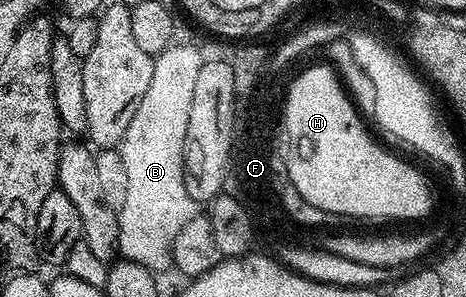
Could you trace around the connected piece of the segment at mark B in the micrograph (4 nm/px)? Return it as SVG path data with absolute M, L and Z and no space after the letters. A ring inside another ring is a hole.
M170 45L153 61L151 85L138 101L135 117L121 139L121 167L125 170L125 196L117 211L117 224L121 232L117 238L117 250L122 260L131 260L145 266L152 273L170 270L173 267L173 242L179 237L179 229L199 213L199 205L185 188L185 134L187 117L191 117L191 93L195 93L195 77L203 56L193 47Z

